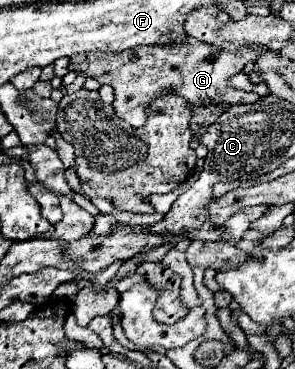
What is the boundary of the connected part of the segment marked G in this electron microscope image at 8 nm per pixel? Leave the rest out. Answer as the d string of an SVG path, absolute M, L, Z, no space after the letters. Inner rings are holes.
M190 39L184 45L174 47L138 47L126 49L120 53L86 53L72 57L68 69L74 73L84 73L86 77L96 79L102 85L110 85L114 89L114 113L124 119L132 127L142 127L146 123L148 105L162 97L166 89L172 89L174 95L184 97L188 103L198 105L202 101L218 103L236 103L236 101L256 101L252 93L244 93L240 89L228 87L228 79L244 69L246 63L254 63L258 53L254 49L246 49L240 53L224 51L214 45L208 45L198 39Z

